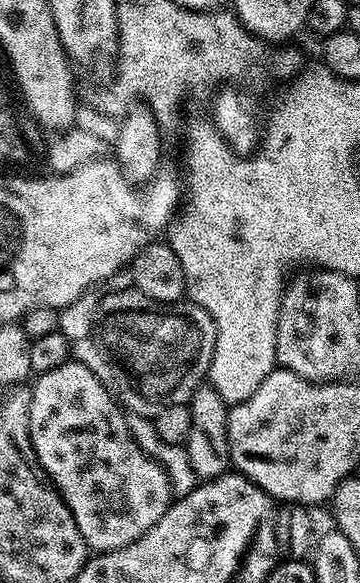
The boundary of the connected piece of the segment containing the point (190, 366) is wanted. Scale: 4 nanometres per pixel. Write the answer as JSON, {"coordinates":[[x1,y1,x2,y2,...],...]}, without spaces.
{"coordinates":[[127,289,97,301,92,335,116,373,117,394,125,410,153,417,172,405,189,404,196,388,203,386,217,326,205,309,191,301,157,303,144,293]]}

